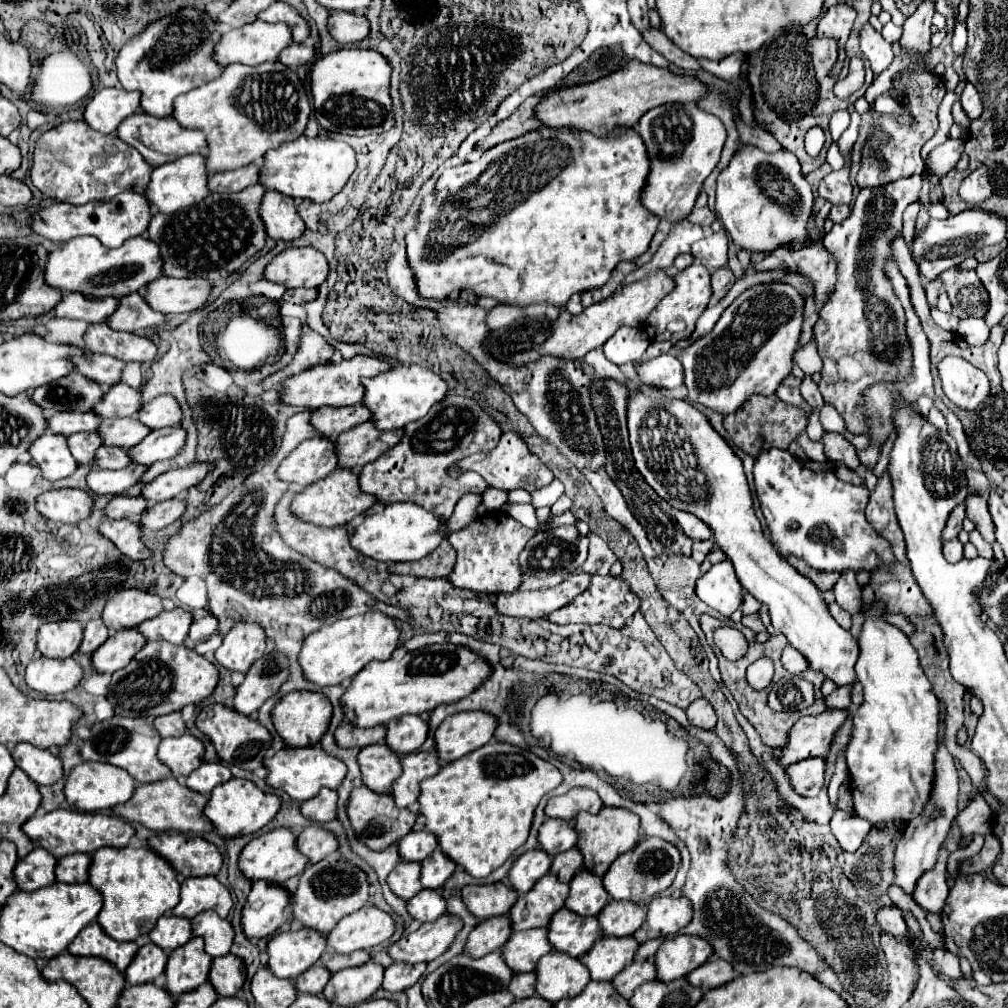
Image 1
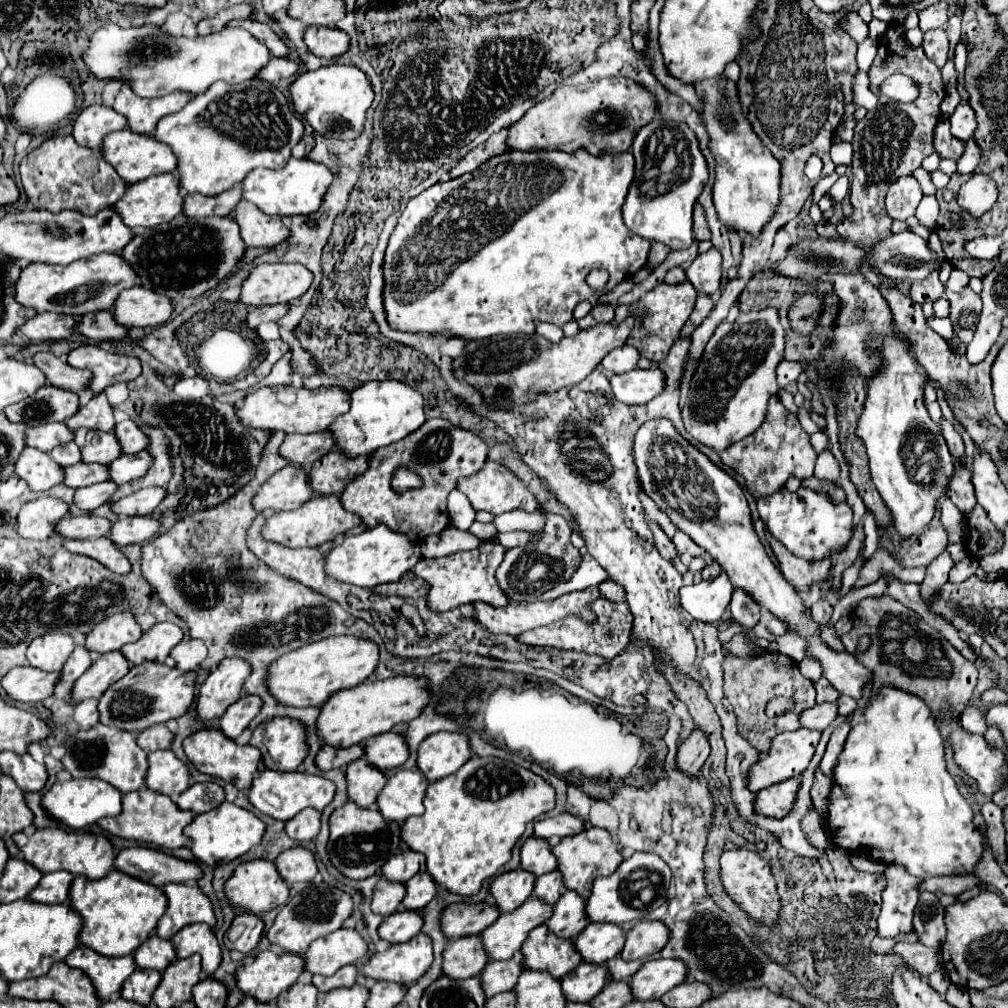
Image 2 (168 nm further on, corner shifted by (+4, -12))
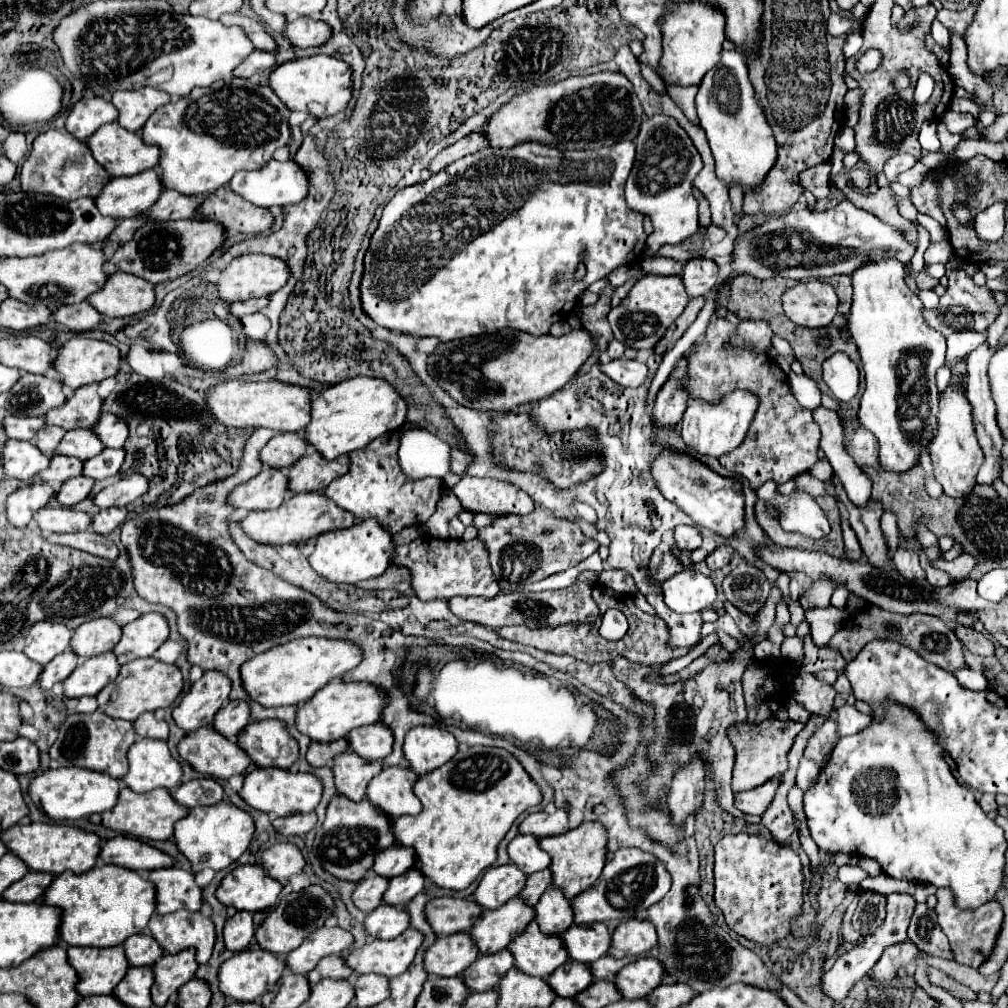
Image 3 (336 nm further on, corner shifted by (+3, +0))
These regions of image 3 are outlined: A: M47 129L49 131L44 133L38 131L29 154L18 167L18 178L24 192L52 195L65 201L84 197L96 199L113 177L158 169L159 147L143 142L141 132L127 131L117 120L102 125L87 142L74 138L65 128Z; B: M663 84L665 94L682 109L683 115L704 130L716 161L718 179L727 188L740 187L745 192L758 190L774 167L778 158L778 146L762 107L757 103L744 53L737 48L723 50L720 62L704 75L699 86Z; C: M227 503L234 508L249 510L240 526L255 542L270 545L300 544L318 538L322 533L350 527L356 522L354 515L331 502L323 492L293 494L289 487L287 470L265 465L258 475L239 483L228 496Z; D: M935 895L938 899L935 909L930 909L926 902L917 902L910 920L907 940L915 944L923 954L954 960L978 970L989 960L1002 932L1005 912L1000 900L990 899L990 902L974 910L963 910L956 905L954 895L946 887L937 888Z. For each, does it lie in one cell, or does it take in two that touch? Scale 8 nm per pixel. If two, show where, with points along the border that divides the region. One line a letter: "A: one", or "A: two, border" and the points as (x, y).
A: two, border (87, 142), (90, 154), (105, 168), (111, 177)
B: two, border (699, 86), (694, 97), (698, 124)
C: two, border (292, 493), (275, 508), (250, 511)
D: two, border (935, 909), (938, 925), (947, 938), (949, 951), (953, 959)

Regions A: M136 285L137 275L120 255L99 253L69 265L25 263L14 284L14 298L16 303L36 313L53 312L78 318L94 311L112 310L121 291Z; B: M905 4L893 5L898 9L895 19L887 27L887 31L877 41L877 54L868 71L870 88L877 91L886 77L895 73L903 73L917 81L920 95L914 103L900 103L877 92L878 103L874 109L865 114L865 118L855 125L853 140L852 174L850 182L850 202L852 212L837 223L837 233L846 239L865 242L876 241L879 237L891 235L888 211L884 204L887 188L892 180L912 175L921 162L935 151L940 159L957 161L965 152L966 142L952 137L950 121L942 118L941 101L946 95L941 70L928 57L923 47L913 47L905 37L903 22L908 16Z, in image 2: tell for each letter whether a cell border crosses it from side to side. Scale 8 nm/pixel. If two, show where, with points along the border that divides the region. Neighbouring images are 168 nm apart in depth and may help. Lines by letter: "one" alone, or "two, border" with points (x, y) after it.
A: one
B: two, border (942, 118), (933, 130), (932, 147), (934, 150)

